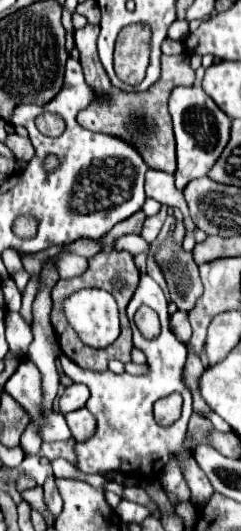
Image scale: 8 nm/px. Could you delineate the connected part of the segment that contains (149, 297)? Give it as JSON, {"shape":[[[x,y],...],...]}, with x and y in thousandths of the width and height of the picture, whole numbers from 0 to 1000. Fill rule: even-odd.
{"shape":[[[610,514],[585,518],[585,533],[577,533],[544,571],[527,574],[527,597],[535,597],[544,620],[552,620],[552,650],[577,653],[610,669],[610,684],[627,691],[627,699],[610,706],[560,710],[560,706],[527,706],[527,702],[477,706],[461,699],[427,699],[427,702],[361,699],[361,695],[336,695],[320,684],[295,684],[295,676],[278,676],[270,669],[245,672],[270,706],[286,706],[311,721],[353,721],[369,729],[378,748],[369,748],[353,766],[402,789],[394,819],[369,823],[361,831],[311,834],[311,842],[303,842],[311,857],[320,857],[311,879],[336,891],[419,895],[419,891],[477,883],[494,891],[527,891],[527,895],[560,891],[560,895],[585,895],[593,902],[643,902],[643,898],[660,898],[660,891],[693,876],[693,868],[734,864],[734,868],[751,868],[759,895],[768,895],[784,921],[793,921],[793,947],[842,951],[876,936],[884,917],[801,864],[797,851],[751,838],[801,778],[801,751],[797,742],[784,740],[784,733],[768,729],[768,721],[751,714],[768,676],[776,676],[776,657],[710,623],[705,593],[693,582],[693,563],[685,563],[676,544]],[[585,574],[643,582],[643,589],[668,601],[668,631],[651,638],[602,638],[552,608],[552,593]],[[726,736],[759,744],[751,789],[726,793],[710,804],[660,804],[643,785],[635,785],[635,759],[701,740],[726,740]]]}

